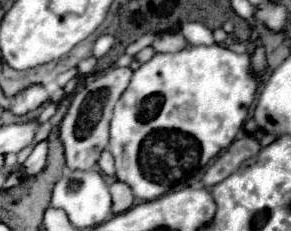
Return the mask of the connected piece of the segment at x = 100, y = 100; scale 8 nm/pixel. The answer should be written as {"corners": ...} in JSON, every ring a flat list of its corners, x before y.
{"corners":[[110,68,96,80,88,82,84,88,80,88,70,106,68,112,60,124,60,140,66,150,66,164,72,170,88,170,98,162,100,152,108,144,108,128,110,128,110,118,112,118,112,108,130,84,132,70,130,68]]}

